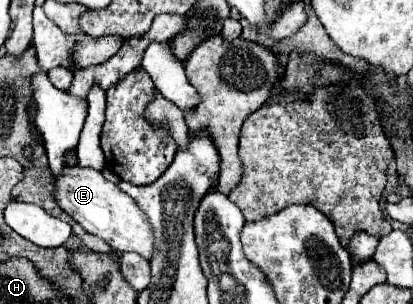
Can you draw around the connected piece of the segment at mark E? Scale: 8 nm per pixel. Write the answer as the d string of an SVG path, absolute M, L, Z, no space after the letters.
M65 167L59 177L55 177L55 191L53 197L57 205L73 217L87 233L105 239L115 251L135 251L145 259L153 257L153 229L149 227L141 209L123 193L115 183L109 183L101 171L89 167Z

